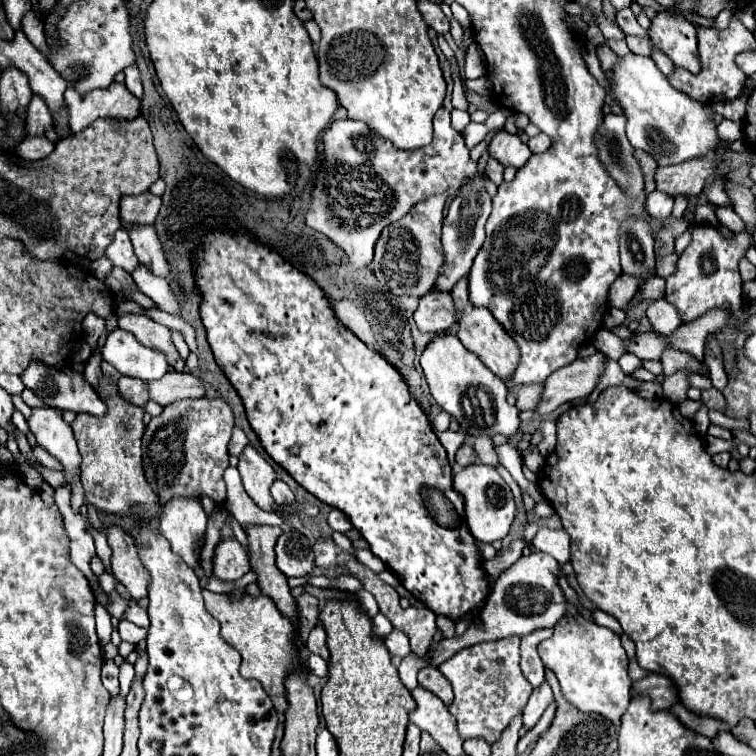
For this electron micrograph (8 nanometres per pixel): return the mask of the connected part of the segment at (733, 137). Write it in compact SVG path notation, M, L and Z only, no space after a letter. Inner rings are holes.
M724 119L718 125L718 137L720 137L720 141L728 141L728 143L734 143L734 141L742 139L742 127L740 127L740 123Z

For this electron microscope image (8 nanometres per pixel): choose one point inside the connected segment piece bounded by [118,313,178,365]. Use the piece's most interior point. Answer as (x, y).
(148, 332)

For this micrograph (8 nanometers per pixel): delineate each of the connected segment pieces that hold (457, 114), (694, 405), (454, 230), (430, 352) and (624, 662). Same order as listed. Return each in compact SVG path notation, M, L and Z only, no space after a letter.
M453 109L451 112L451 125L459 132L462 132L464 128L470 122L470 115L467 111Z
M686 399L686 401L678 403L678 411L682 411L682 415L686 415L688 419L694 419L694 415L698 413L698 409L700 409L702 405L704 405L702 401L692 401L692 399Z
M480 175L478 179L462 185L458 195L452 199L448 215L444 217L444 225L442 225L442 245L444 245L446 263L436 281L436 291L452 291L456 281L468 275L472 261L484 243L484 237L486 237L484 223L490 215L490 209L492 209L492 197L486 191L486 175Z
M446 333L446 335L438 335L434 337L428 347L424 349L422 357L420 357L420 365L422 365L422 371L424 371L424 377L426 377L426 383L430 387L430 395L434 397L436 405L442 407L446 413L450 413L462 429L468 429L468 431L474 431L476 421L470 421L466 417L466 399L472 403L472 401L478 401L478 391L486 391L488 397L490 397L490 405L492 405L492 415L494 415L494 425L492 427L478 427L478 431L484 431L488 435L494 435L494 433L502 433L506 437L514 435L518 431L518 425L520 425L520 419L518 419L518 409L514 405L510 405L506 401L506 385L504 381L494 375L474 353L470 353L462 343L460 339L456 337L456 333Z
M566 615L556 623L554 635L538 645L538 653L544 665L556 673L562 693L576 709L600 713L616 727L620 725L620 717L630 703L632 681L628 677L628 657L616 633L582 615Z

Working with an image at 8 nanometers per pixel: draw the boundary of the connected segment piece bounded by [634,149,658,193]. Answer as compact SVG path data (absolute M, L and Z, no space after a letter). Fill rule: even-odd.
M636 149L634 151L634 157L638 159L640 167L642 167L642 173L644 173L644 179L646 179L646 193L654 191L656 189L656 183L654 183L654 169L658 169L658 163L654 157L650 157L646 151L642 149Z

